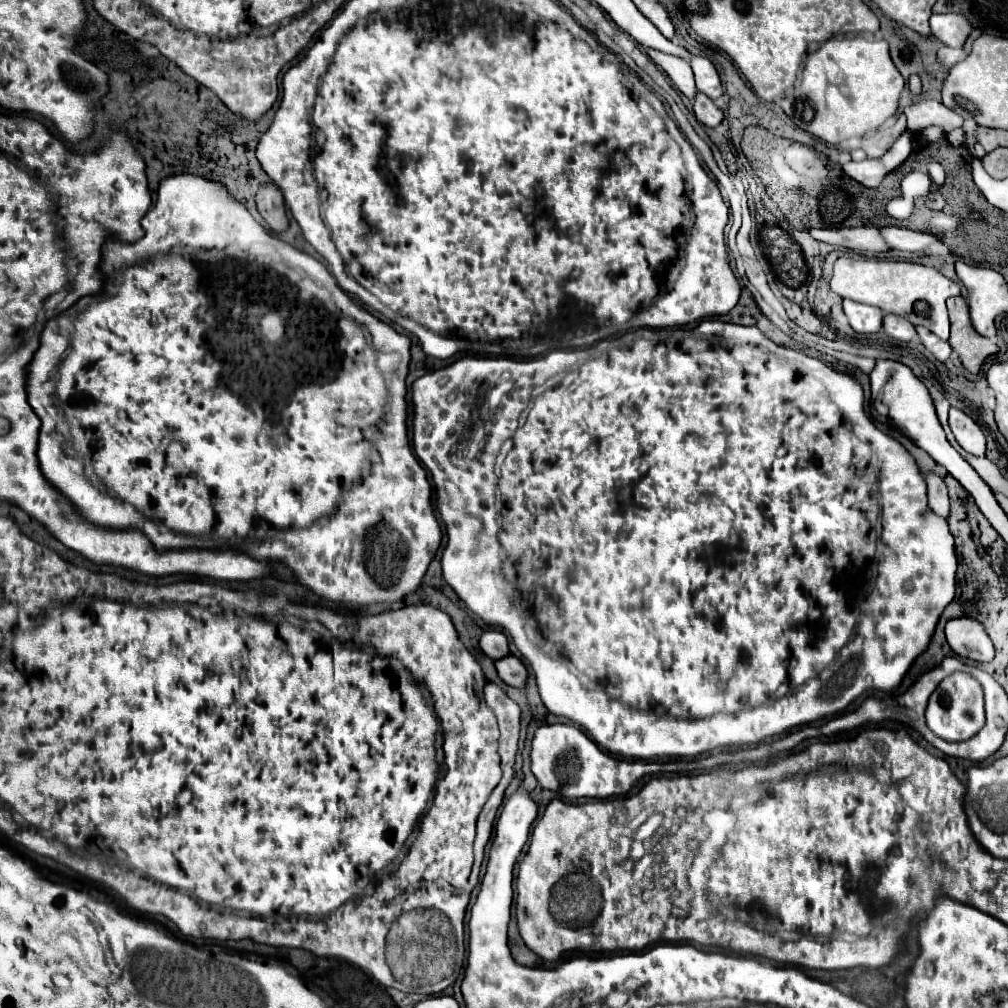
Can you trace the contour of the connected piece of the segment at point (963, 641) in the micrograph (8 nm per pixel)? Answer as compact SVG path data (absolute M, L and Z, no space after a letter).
M958 617L946 623L946 639L954 653L978 663L994 659L994 645L984 625L974 617Z

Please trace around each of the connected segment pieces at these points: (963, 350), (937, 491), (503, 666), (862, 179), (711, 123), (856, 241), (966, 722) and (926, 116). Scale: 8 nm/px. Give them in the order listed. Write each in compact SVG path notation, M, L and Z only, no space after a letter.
M950 297L948 299L948 315L950 315L950 345L958 353L964 369L970 373L978 373L980 365L988 355L998 353L998 345L994 345L990 339L976 333L976 329L970 323L968 305L964 297Z
M926 471L926 473L924 473L924 481L926 481L926 485L928 485L930 509L932 509L936 515L948 517L950 503L948 503L948 489L946 489L946 483L942 481L940 475L936 475L936 473L932 473L932 471Z
M506 655L506 657L498 659L496 661L496 671L498 671L500 679L510 687L524 687L526 685L528 671L526 671L524 663L514 655Z
M866 159L866 161L850 161L842 165L842 171L856 183L864 187L878 187L886 175L886 169L880 165L880 159Z
M698 93L694 99L694 115L696 119L704 125L704 127L718 127L720 121L724 119L722 111L714 105L714 101L710 97L706 97L704 93Z
M854 227L854 229L812 229L810 235L818 241L846 247L854 251L872 251L882 253L890 247L886 245L882 233L874 227Z
M964 671L946 677L928 701L926 721L928 727L944 741L958 741L958 735L978 733L978 729L984 725L984 693L982 685L978 685L978 679Z
M930 103L930 105L910 105L904 109L904 115L908 117L908 129L920 129L928 125L942 127L946 133L962 128L962 117L944 107L942 103Z

